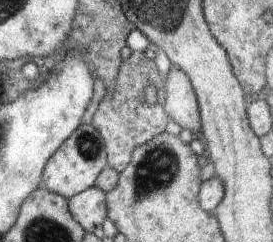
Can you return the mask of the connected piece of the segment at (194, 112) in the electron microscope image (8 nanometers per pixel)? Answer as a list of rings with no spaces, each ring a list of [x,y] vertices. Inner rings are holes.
[[[171,64],[167,79],[164,80],[164,88],[167,91],[167,97],[162,104],[163,111],[181,129],[192,131],[195,137],[199,136],[200,111],[193,85],[191,85],[187,73]]]

